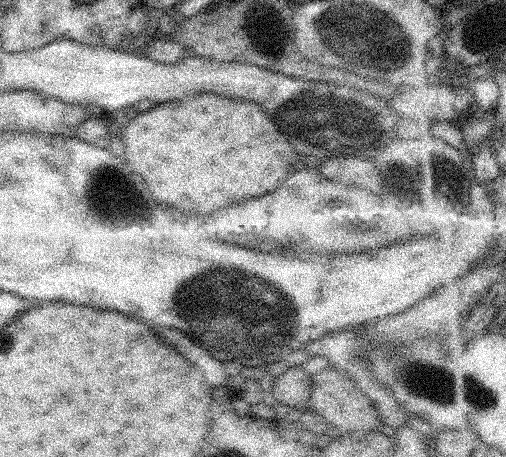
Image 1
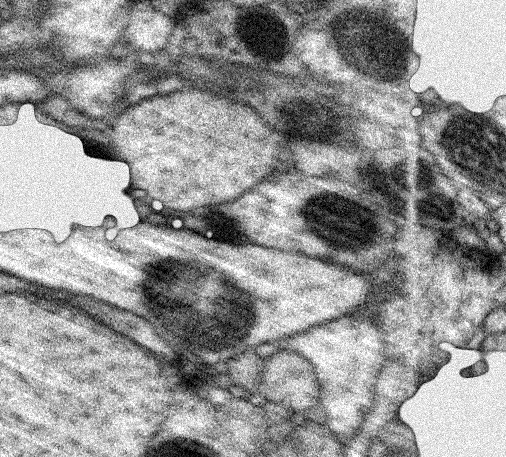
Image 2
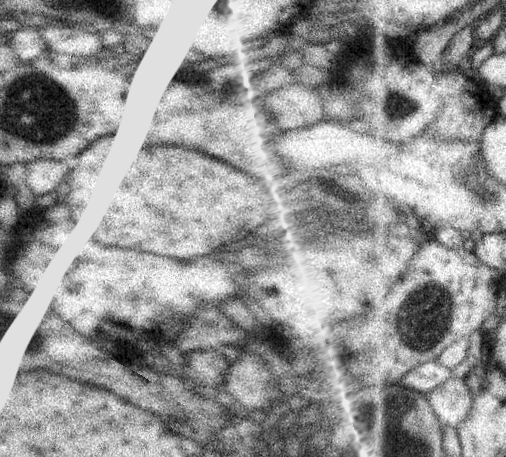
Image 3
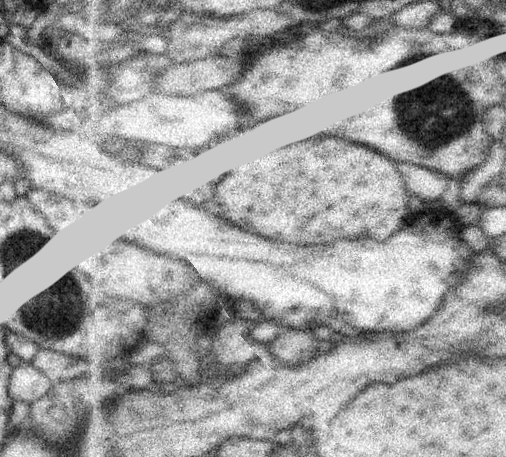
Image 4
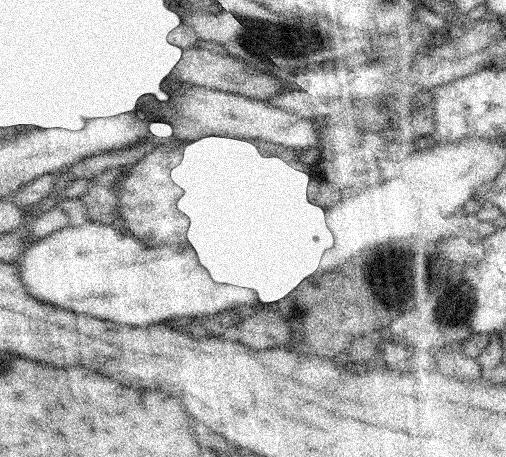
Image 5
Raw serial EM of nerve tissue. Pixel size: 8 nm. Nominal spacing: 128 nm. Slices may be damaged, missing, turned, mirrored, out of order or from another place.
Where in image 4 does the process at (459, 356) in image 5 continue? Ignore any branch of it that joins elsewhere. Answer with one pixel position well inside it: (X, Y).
(25, 385)

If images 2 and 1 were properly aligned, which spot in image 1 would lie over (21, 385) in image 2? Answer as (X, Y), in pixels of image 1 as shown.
(68, 407)

